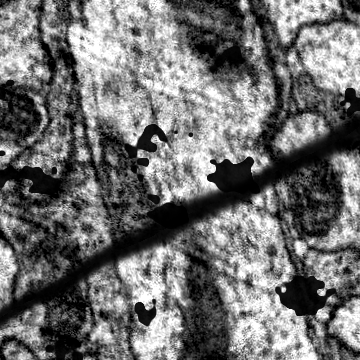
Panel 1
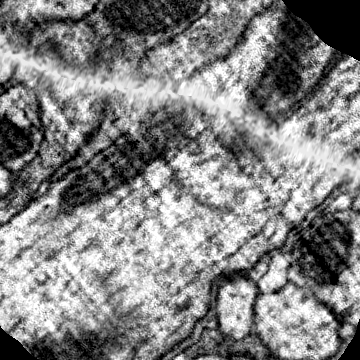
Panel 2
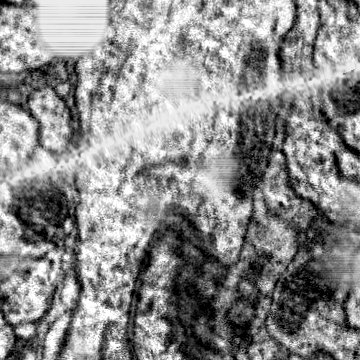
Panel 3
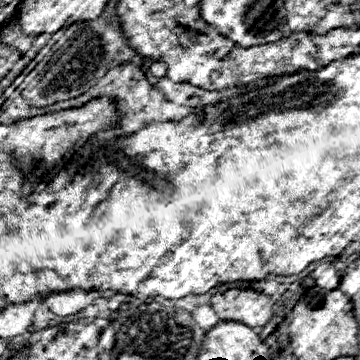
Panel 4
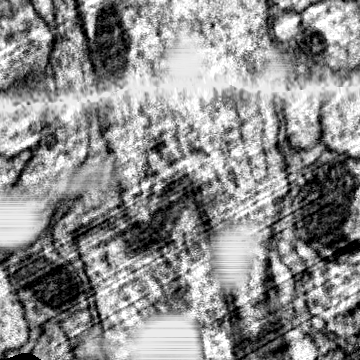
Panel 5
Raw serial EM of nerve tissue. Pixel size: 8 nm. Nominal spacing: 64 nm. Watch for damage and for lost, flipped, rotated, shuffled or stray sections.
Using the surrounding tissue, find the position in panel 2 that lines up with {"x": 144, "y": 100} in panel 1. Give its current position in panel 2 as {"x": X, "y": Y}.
{"x": 90, "y": 232}

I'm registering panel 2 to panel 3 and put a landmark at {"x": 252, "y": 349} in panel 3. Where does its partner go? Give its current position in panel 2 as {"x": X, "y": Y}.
{"x": 230, "y": 3}

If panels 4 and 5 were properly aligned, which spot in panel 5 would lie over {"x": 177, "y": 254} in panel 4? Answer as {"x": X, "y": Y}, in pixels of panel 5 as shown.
{"x": 243, "y": 179}

